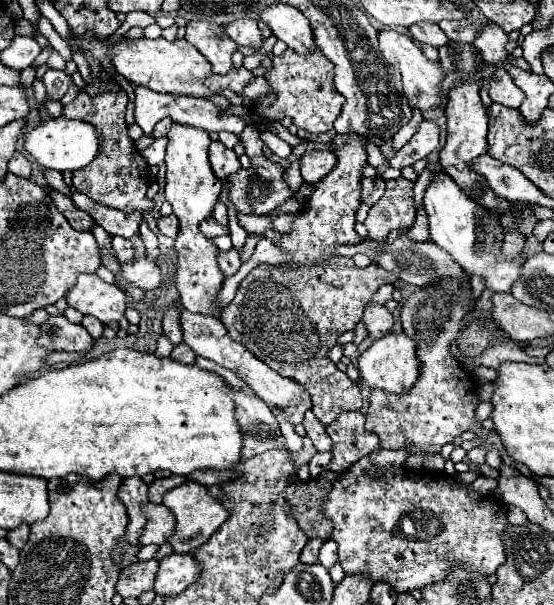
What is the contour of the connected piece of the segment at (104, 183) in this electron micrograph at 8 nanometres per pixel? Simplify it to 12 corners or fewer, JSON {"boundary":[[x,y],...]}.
{"boundary":[[80,91],[64,117],[100,133],[78,193],[148,215],[148,163],[126,133],[126,91]]}

